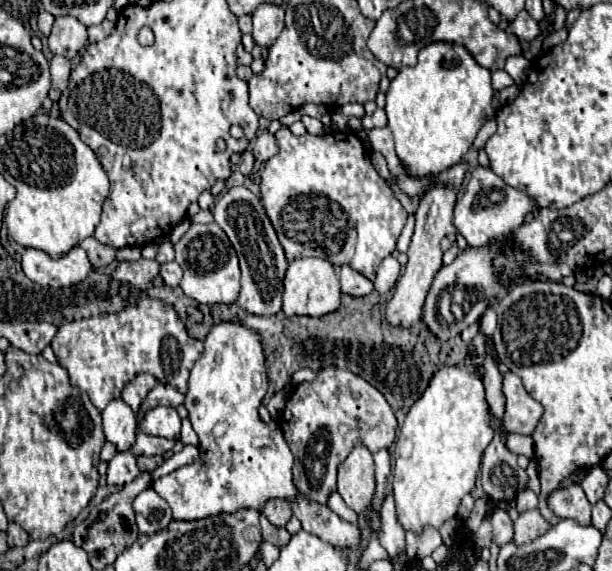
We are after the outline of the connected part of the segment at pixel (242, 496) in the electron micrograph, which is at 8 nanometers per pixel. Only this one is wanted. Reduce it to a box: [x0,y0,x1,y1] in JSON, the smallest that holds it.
[152,320,360,548]

